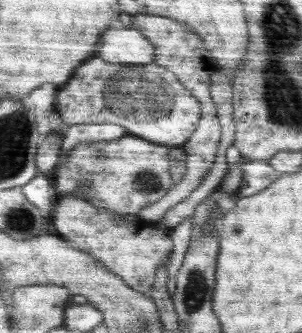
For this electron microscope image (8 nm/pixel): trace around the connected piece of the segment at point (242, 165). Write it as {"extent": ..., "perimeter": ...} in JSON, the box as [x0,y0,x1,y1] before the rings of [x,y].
{"extent":[222,145,280,198],"perimeter":[[[230,145],[224,152],[222,158],[231,167],[242,169],[243,180],[240,189],[236,191],[237,197],[249,198],[250,195],[260,193],[266,189],[280,174],[264,160],[248,160],[240,154],[236,146]]]}

